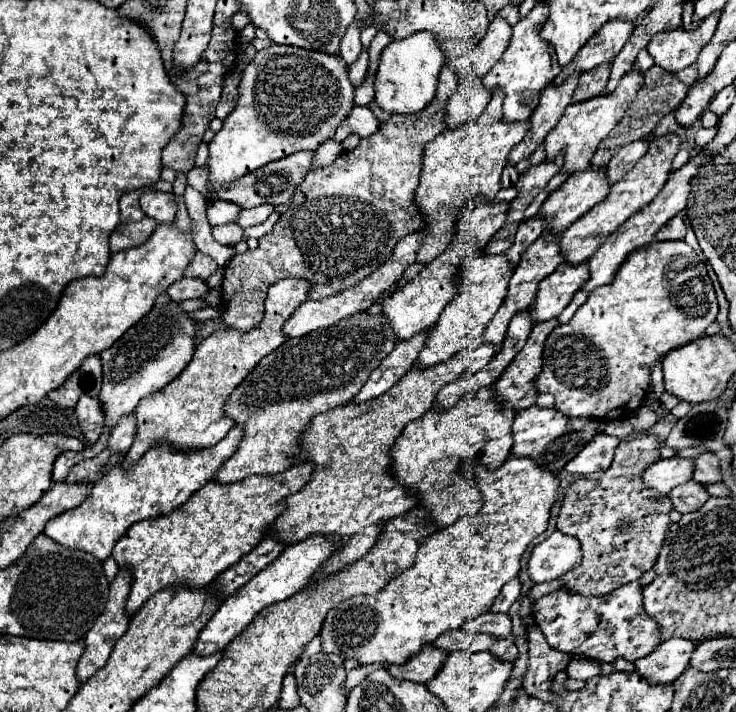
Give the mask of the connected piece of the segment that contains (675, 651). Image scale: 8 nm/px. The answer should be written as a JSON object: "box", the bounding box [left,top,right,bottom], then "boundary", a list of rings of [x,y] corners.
{"box":[634,638,694,684],"boundary":[[[666,638],[654,652],[634,662],[634,672],[652,684],[672,684],[688,668],[694,648],[688,638]]]}

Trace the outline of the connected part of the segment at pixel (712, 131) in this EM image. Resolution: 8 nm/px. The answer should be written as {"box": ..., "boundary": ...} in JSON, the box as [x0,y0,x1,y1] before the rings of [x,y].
{"box":[696,124,718,146],"boundary":[[[718,124],[716,126],[712,126],[712,128],[698,128],[698,132],[696,132],[696,144],[698,146],[704,146],[704,144],[708,144],[714,136],[716,136],[716,130],[718,130]]]}

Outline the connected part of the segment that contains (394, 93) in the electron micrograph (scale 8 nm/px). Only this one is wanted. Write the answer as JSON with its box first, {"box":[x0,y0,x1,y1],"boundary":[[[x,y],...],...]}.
{"box":[376,32,446,114],"boundary":[[[416,32],[404,40],[394,40],[382,50],[376,72],[376,102],[392,114],[420,112],[436,94],[438,76],[446,64],[440,40],[428,32]]]}

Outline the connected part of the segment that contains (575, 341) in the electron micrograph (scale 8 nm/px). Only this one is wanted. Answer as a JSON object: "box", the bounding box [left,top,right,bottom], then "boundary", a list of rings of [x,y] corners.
{"box":[534,240,716,418],"boundary":[[[684,240],[650,242],[626,258],[610,284],[590,292],[570,322],[552,330],[544,344],[542,370],[534,378],[536,392],[552,394],[556,408],[570,418],[624,418],[644,402],[654,364],[672,348],[700,338],[716,316],[714,286],[700,256]]]}

